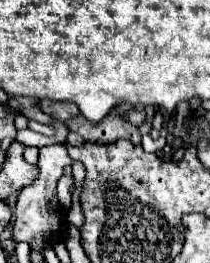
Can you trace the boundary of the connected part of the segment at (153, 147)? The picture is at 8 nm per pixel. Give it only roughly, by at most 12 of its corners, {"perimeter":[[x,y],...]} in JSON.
{"perimeter":[[142,136],[141,145],[146,152],[158,152],[166,145],[164,137],[152,139]]}

